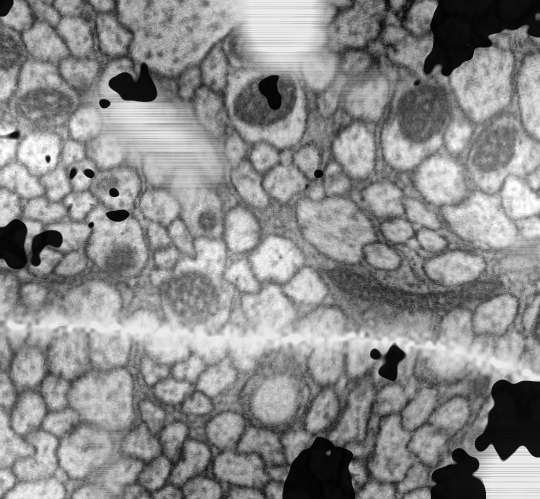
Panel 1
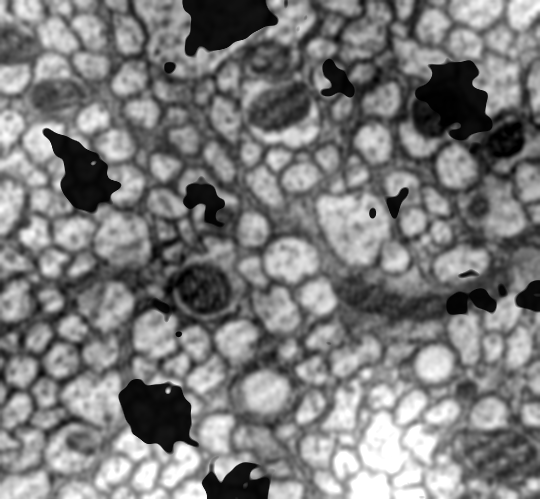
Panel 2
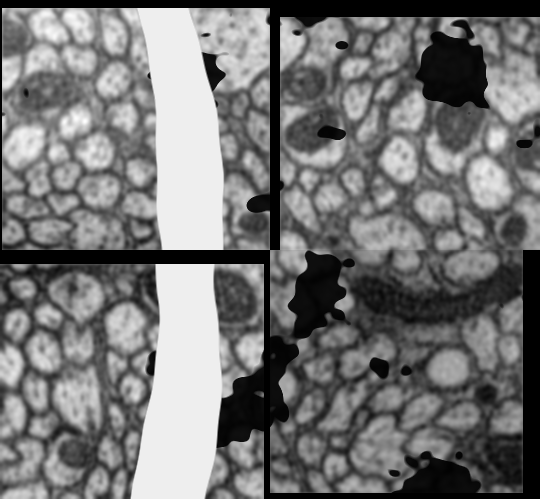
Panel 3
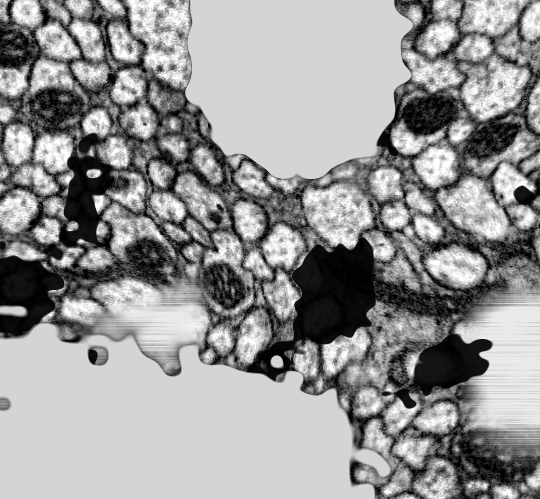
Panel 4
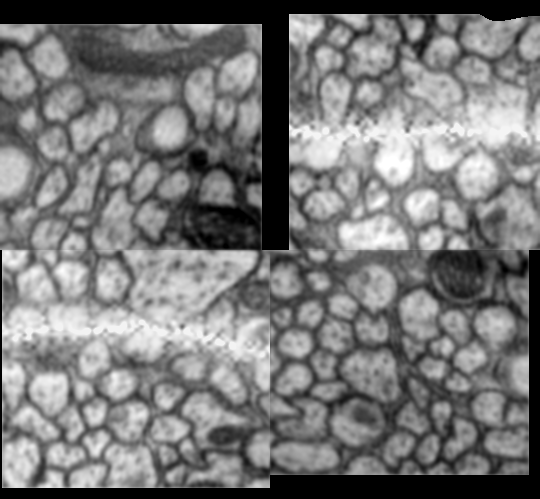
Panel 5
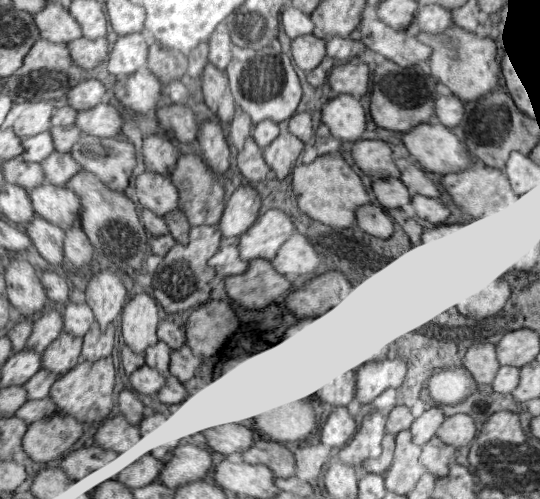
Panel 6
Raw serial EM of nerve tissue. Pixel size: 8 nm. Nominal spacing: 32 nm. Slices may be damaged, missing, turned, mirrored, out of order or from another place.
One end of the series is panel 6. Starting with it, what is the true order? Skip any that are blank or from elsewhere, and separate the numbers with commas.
6, 4, 1, 5, 2, 3

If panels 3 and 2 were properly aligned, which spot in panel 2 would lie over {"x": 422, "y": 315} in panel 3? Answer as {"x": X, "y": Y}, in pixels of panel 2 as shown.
{"x": 407, "y": 314}

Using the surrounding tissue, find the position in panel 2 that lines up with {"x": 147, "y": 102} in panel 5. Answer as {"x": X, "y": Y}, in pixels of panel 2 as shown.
{"x": 410, "y": 340}

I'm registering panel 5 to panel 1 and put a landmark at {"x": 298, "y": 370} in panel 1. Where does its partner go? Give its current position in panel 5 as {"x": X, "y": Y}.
{"x": 26, "y": 147}

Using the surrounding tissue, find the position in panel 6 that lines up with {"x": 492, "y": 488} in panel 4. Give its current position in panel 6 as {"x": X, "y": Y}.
{"x": 507, "y": 498}

